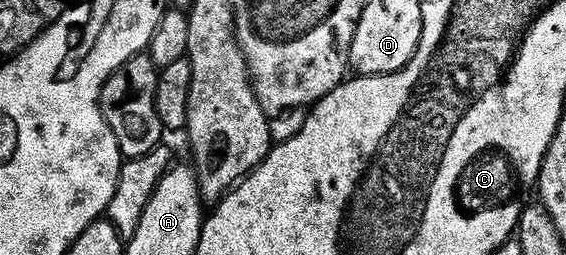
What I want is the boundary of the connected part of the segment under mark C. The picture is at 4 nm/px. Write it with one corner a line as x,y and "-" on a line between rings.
482,146
482,150
474,150
466,162
462,162
462,170
454,174
454,182
450,185
450,202
454,202
454,211
458,218
479,218
482,214
490,214
494,210
522,210
524,199
531,189
522,178
522,170
518,170
518,162
510,155
506,146

